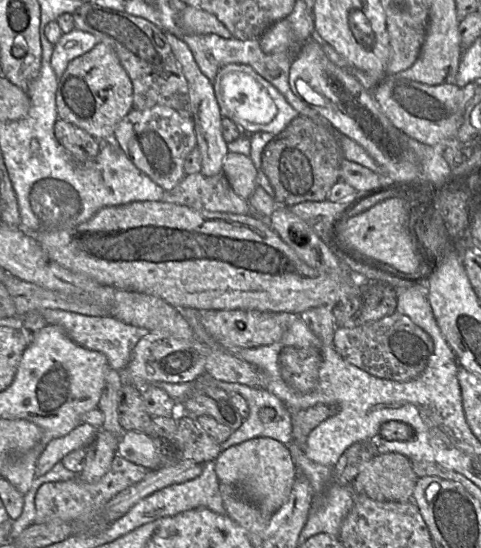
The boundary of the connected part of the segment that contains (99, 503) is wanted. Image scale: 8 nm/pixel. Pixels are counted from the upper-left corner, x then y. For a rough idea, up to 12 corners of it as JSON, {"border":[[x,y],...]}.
{"border":[[115,455],[95,483],[44,483],[35,524],[84,521],[150,472]]}

